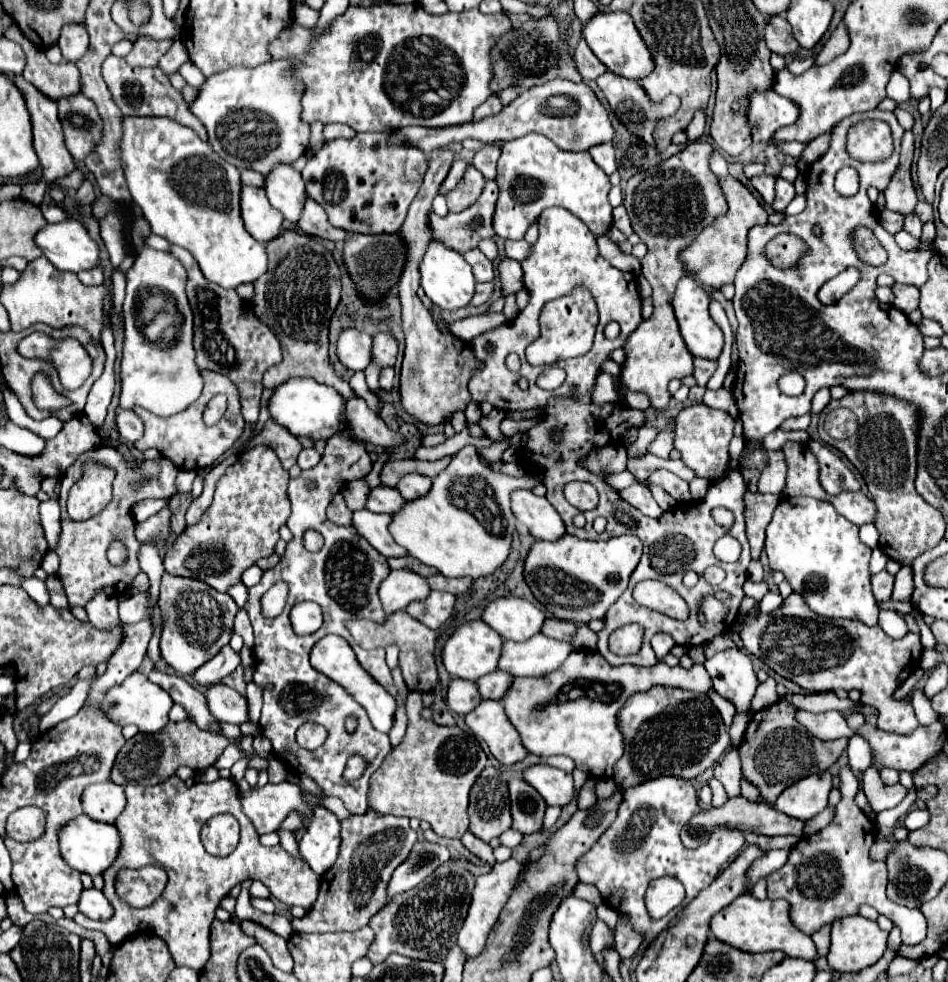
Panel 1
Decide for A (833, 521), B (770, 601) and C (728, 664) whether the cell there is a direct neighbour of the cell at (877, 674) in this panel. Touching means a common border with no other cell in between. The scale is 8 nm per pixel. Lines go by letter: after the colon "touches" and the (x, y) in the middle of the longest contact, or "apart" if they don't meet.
A: touches (831, 616)
B: touches (774, 610)
C: touches (746, 652)

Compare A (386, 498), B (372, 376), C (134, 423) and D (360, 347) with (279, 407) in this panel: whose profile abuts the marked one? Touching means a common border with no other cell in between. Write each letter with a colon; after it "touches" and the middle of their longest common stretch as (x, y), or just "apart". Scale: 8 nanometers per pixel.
A: apart
B: apart
C: apart
D: apart

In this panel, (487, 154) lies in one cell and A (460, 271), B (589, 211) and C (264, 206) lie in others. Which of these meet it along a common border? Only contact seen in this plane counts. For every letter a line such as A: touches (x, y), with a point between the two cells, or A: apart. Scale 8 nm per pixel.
A: apart
B: touches (496, 163)
C: apart

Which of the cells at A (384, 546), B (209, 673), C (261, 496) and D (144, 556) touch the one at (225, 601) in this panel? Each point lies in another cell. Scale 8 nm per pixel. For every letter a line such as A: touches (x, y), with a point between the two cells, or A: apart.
A: apart
B: touches (209, 659)
C: touches (199, 580)
D: touches (159, 588)

